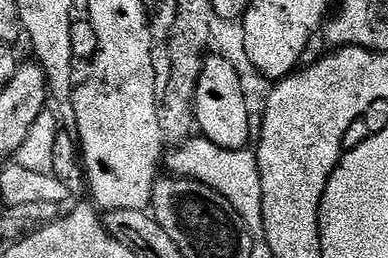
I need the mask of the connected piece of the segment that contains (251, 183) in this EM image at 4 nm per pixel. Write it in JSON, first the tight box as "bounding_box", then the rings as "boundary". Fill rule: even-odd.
{"bounding_box":[165,136,261,218],"boundary":[[[191,136],[176,148],[179,149],[171,157],[166,157],[165,166],[171,169],[168,171],[178,177],[193,178],[199,183],[215,188],[246,218],[260,217],[261,170],[258,168],[254,149],[223,149],[204,136]]]}

